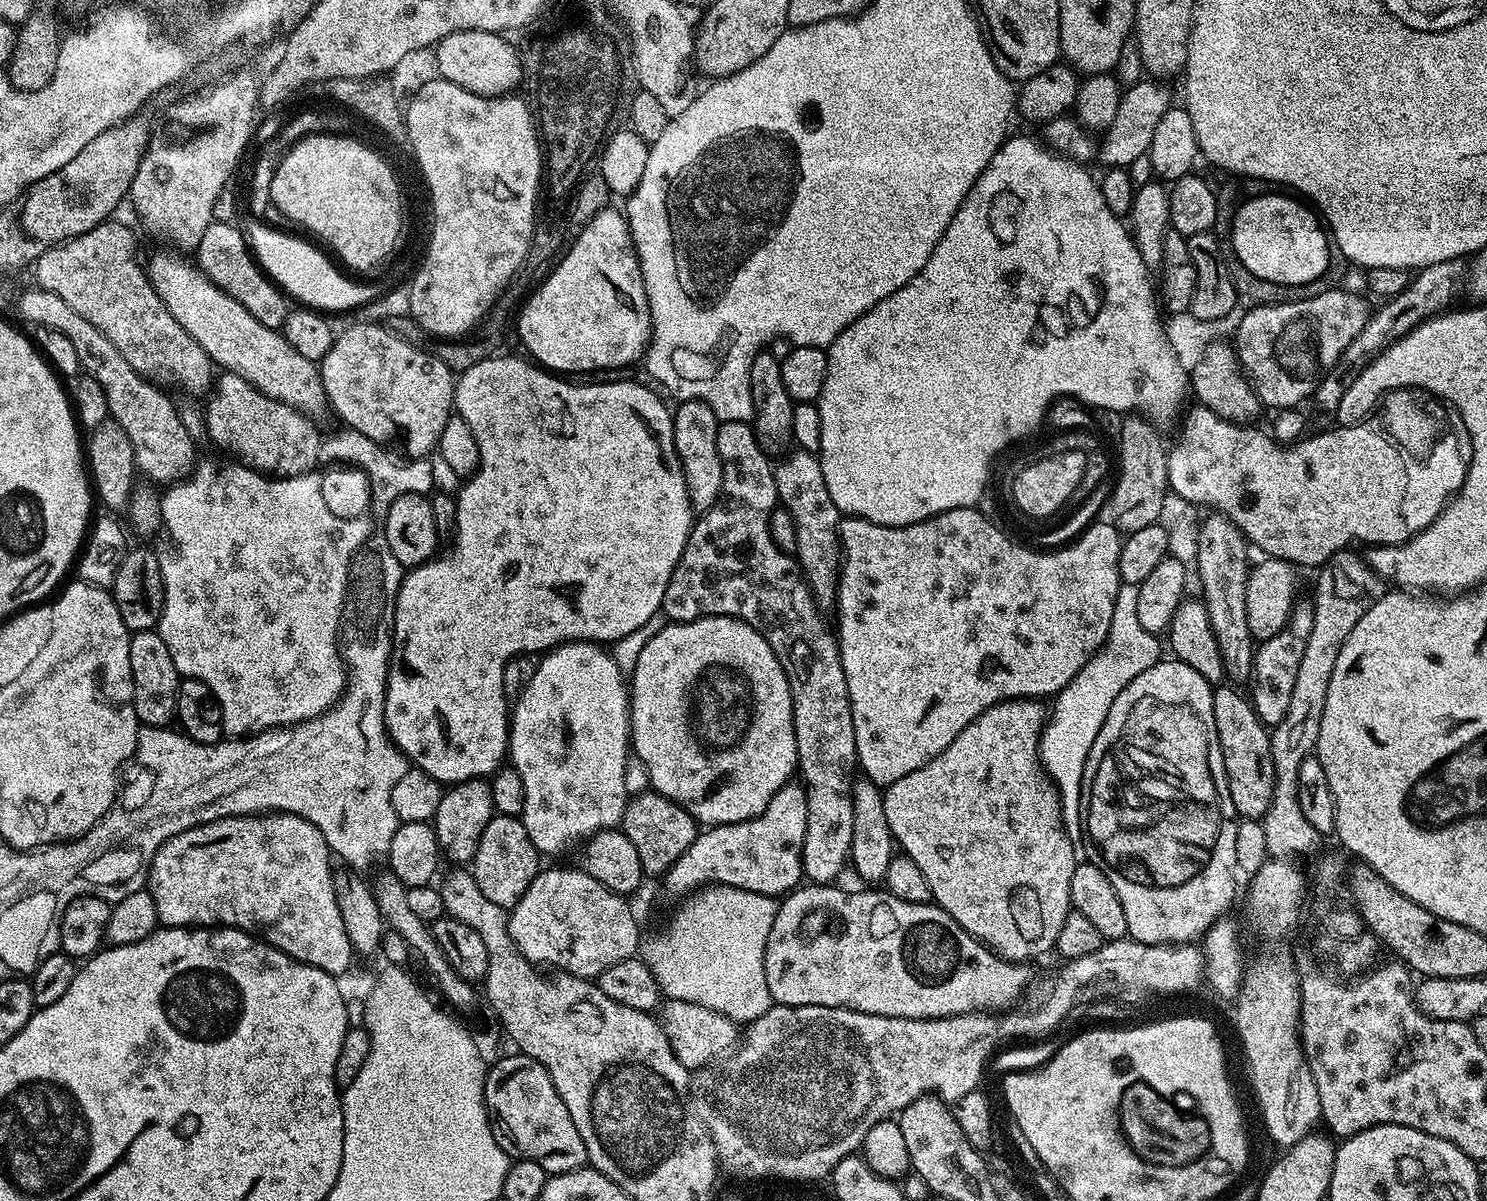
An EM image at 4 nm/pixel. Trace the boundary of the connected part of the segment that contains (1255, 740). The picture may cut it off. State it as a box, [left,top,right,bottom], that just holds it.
[1212,686,1274,821]

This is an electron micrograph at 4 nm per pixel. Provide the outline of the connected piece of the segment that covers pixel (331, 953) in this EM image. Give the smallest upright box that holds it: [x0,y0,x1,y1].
[146,812,354,978]

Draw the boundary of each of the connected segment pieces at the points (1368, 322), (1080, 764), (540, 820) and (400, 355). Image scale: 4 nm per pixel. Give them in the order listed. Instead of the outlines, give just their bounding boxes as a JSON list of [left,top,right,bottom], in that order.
[[1314,258,1470,414],[1040,622,1161,829],[508,642,632,857],[318,324,456,459]]

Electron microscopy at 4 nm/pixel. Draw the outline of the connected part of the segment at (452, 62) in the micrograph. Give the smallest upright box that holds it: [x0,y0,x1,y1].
[435,30,522,96]

